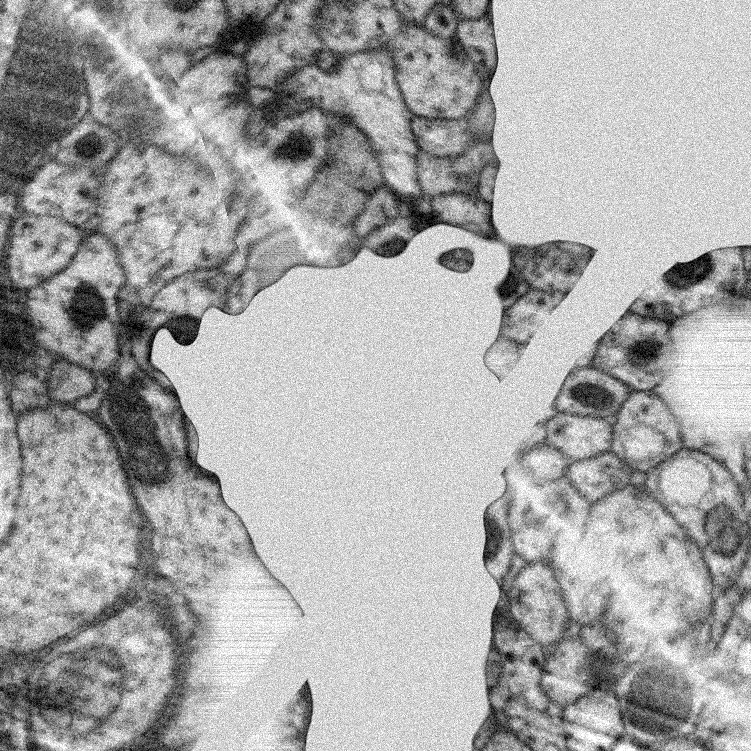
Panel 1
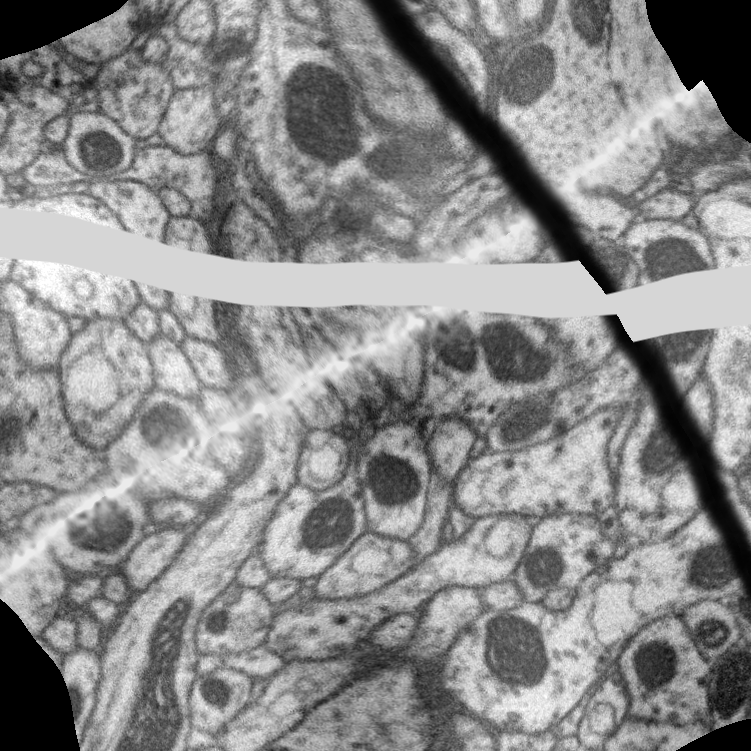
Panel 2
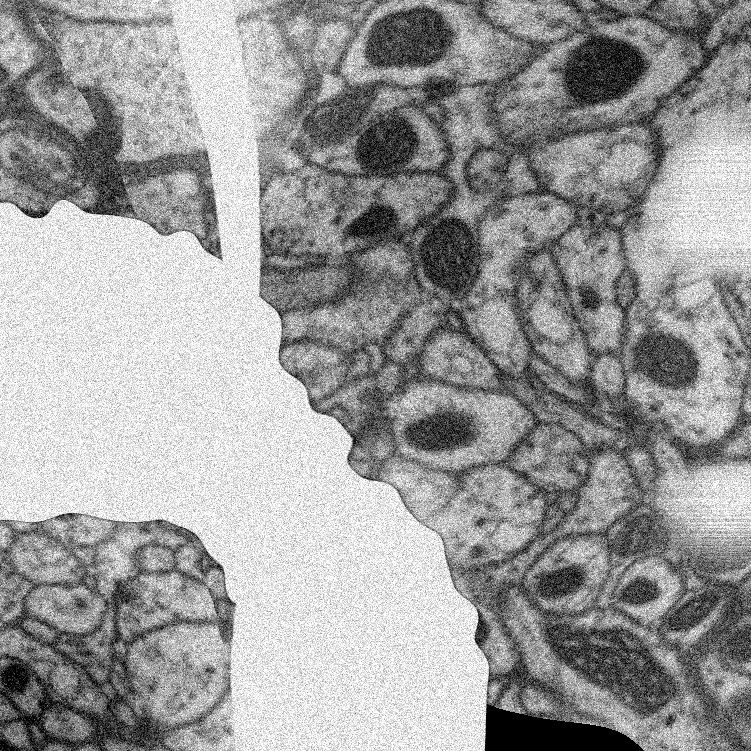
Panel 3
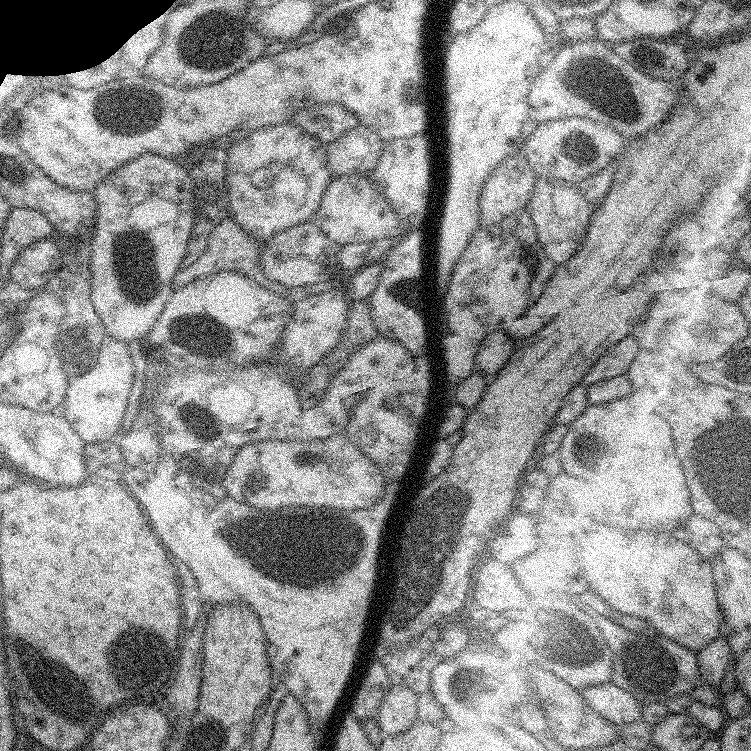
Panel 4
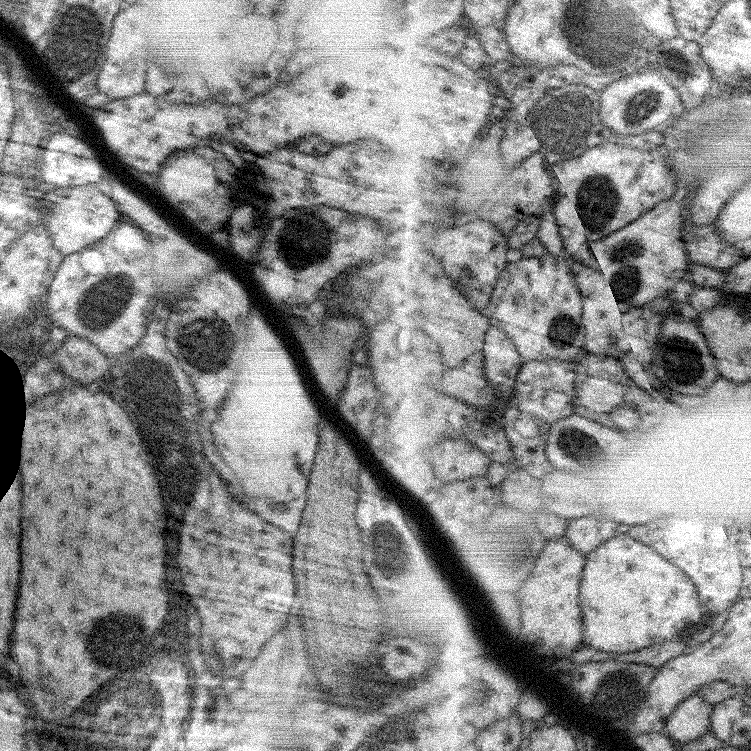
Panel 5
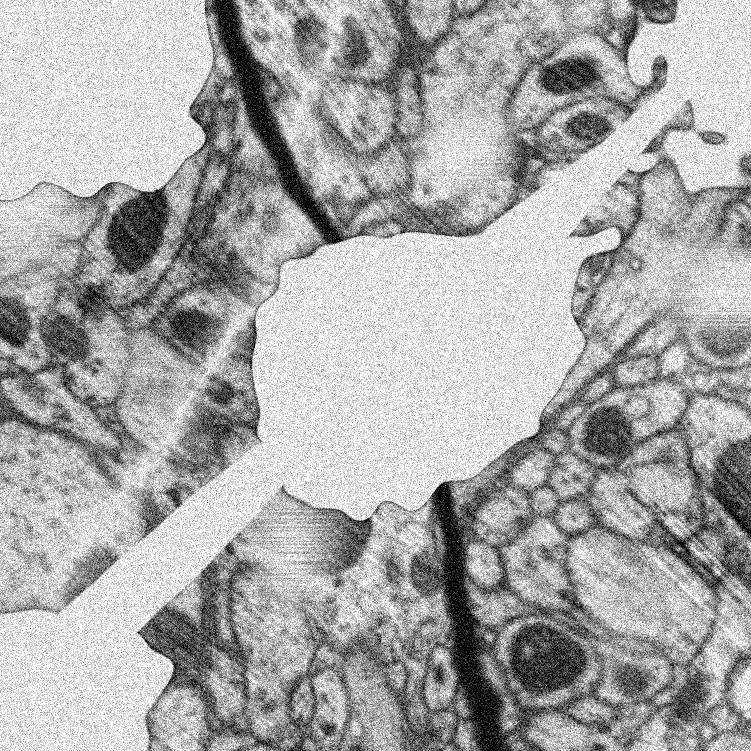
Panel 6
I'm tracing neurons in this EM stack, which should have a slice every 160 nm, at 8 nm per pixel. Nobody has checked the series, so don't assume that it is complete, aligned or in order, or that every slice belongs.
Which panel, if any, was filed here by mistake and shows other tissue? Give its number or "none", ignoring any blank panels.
none

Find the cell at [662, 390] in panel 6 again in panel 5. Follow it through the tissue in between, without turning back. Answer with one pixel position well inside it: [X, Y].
[578, 446]

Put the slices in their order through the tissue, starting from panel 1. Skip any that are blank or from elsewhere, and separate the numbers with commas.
1, 5, 3, 2, 6, 4

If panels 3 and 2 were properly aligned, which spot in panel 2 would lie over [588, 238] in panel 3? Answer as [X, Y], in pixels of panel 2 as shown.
[584, 543]

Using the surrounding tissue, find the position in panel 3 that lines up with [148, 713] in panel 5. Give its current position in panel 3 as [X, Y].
[71, 187]

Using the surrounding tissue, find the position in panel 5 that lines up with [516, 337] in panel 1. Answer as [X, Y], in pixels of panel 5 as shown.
[527, 409]

